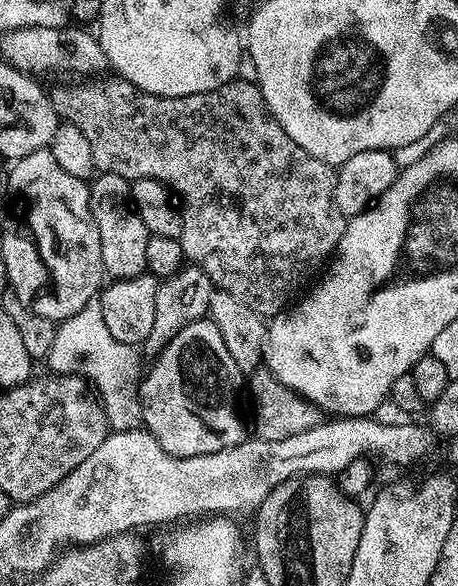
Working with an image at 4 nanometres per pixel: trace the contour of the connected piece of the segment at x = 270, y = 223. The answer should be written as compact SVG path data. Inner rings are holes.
M109 75L106 81L99 80L103 79L85 79L80 82L82 85L65 85L62 89L48 90L49 101L55 107L58 118L66 125L79 127L79 131L87 139L87 144L91 147L94 170L123 175L123 179L127 179L130 183L139 179L162 181L179 198L181 210L179 240L185 252L186 262L203 270L211 279L214 290L235 295L239 303L247 303L247 307L251 307L251 311L255 311L262 319L276 317L326 268L327 262L337 252L339 239L343 239L347 218L341 214L339 207L335 207L337 175L334 166L326 161L315 159L315 155L303 151L303 147L299 147L299 143L295 143L295 139L291 139L291 135L287 135L287 131L279 127L279 123L265 106L261 88L257 84L234 79L215 91L203 91L182 97L160 97L154 93L136 89L130 81L116 75Z

